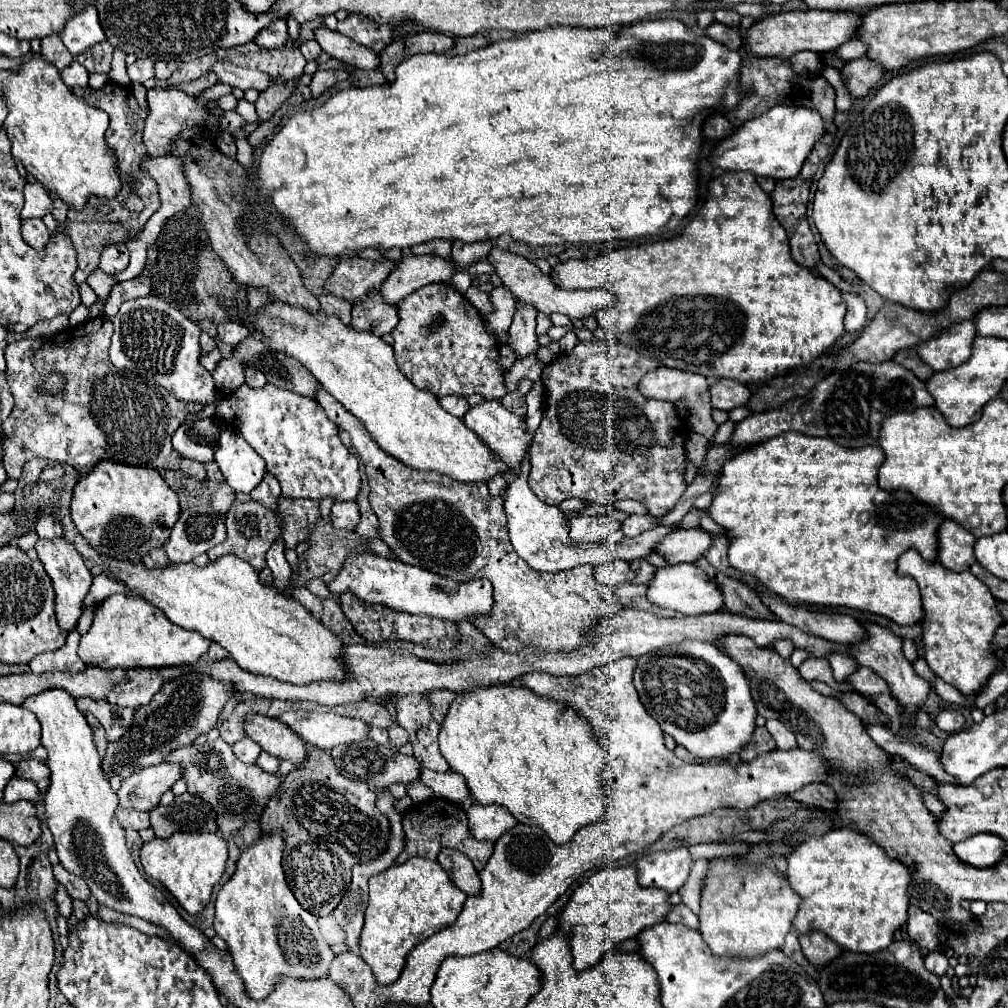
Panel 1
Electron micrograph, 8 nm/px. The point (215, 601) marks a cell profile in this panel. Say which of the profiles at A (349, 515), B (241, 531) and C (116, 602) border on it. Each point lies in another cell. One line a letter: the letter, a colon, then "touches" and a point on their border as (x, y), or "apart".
A: apart
B: touches (240, 559)
C: touches (172, 621)

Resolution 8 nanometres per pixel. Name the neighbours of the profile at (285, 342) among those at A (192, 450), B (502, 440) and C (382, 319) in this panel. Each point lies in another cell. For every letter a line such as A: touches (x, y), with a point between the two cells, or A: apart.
A: apart
B: touches (486, 445)
C: touches (365, 330)

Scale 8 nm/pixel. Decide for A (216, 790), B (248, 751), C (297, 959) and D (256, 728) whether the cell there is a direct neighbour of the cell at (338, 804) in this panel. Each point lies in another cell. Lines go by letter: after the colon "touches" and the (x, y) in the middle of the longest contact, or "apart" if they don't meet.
A: touches (272, 796)
B: apart
C: touches (285, 874)
D: touches (304, 758)

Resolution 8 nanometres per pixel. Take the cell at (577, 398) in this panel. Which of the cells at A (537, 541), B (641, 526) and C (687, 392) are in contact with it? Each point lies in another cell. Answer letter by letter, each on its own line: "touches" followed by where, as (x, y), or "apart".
A: touches (530, 486)
B: touches (654, 515)
C: touches (649, 397)

